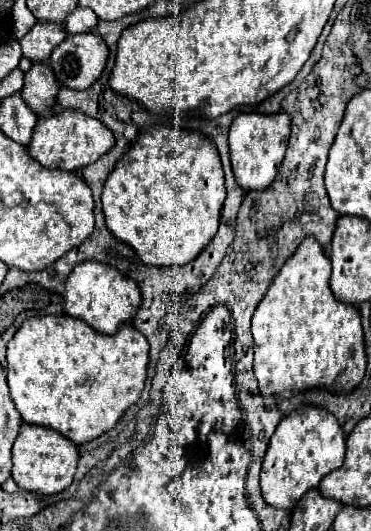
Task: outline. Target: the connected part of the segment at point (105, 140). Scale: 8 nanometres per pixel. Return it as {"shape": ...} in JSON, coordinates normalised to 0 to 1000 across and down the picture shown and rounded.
{"shape":[[[213,207],[191,211],[164,211],[132,222],[111,222],[100,230],[100,241],[89,249],[89,264],[73,275],[73,286],[89,301],[100,301],[121,316],[159,316],[159,320],[191,320],[208,324],[251,305],[283,286],[294,286],[310,271],[305,249],[272,234],[267,226],[229,218]]]}

